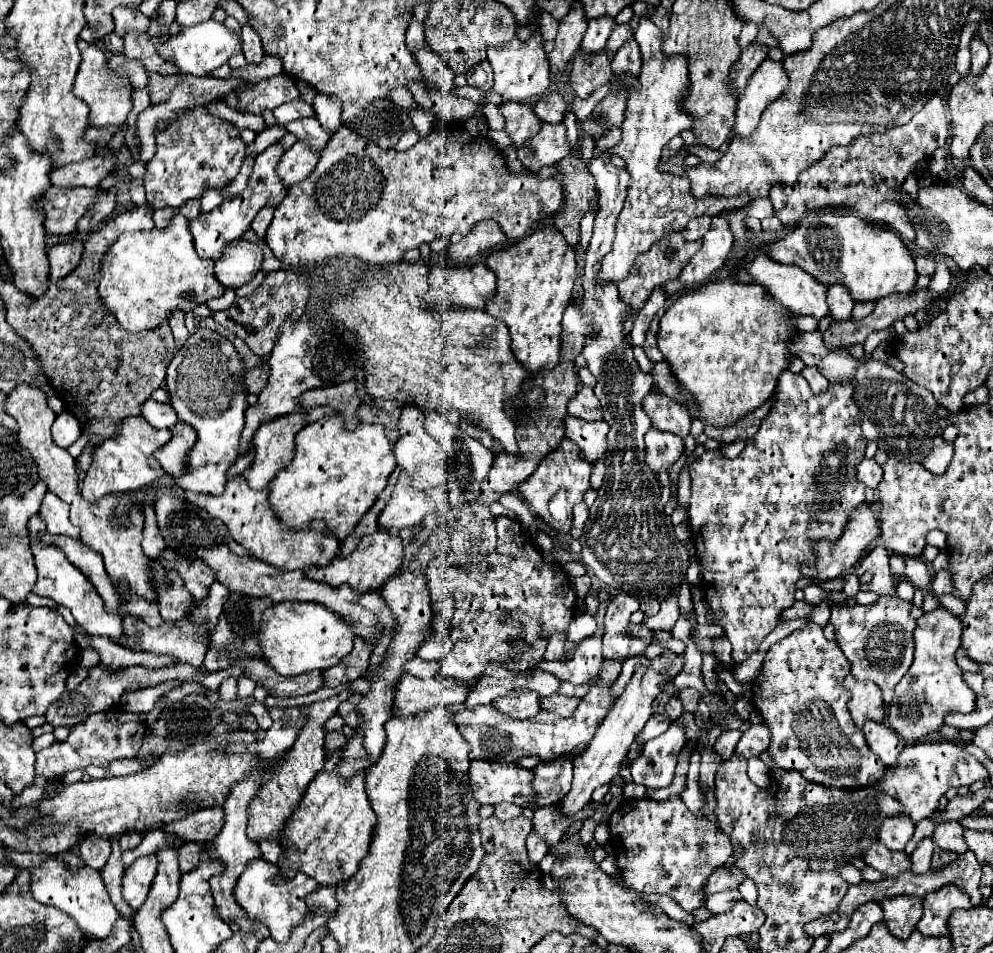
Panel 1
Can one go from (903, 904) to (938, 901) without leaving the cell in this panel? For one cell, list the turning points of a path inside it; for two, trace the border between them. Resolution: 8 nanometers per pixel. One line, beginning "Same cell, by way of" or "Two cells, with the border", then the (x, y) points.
Two cells, with the border (916, 930), (916, 925), (918, 924), (918, 921), (921, 919), (921, 916), (923, 915), (923, 898)

